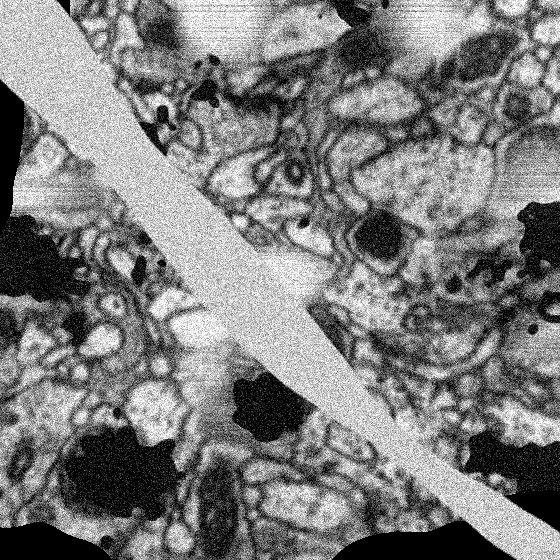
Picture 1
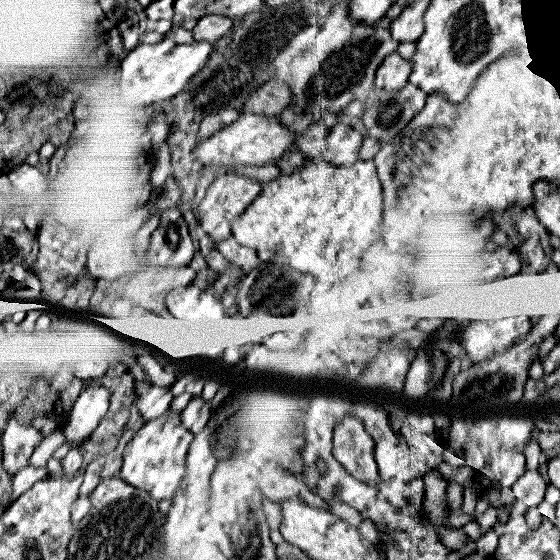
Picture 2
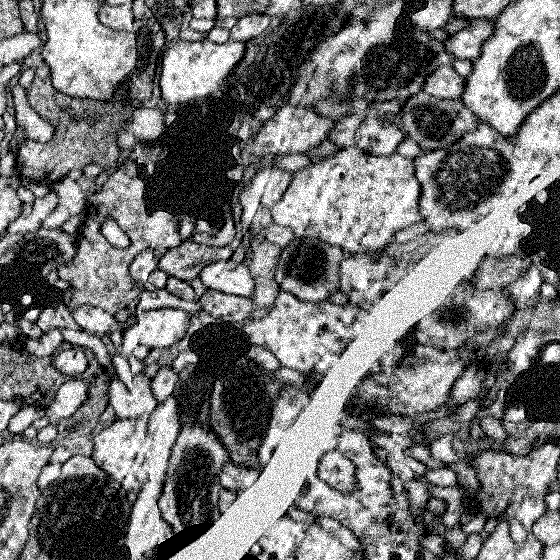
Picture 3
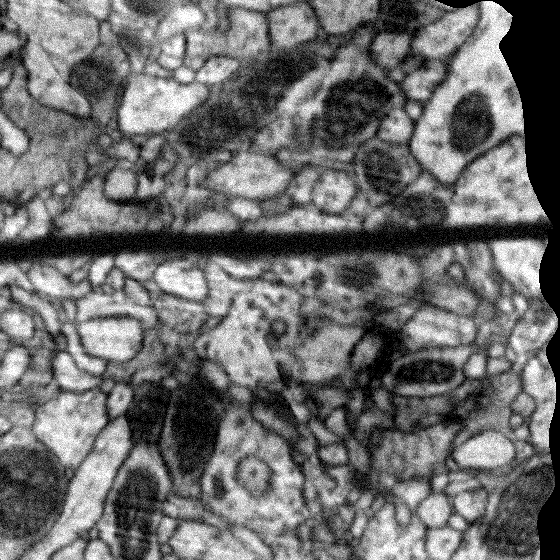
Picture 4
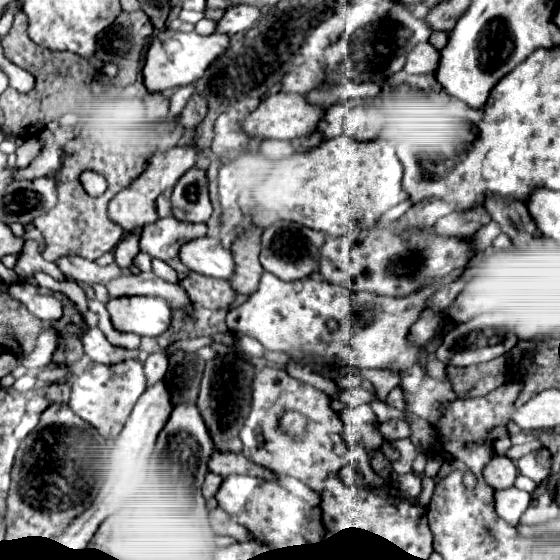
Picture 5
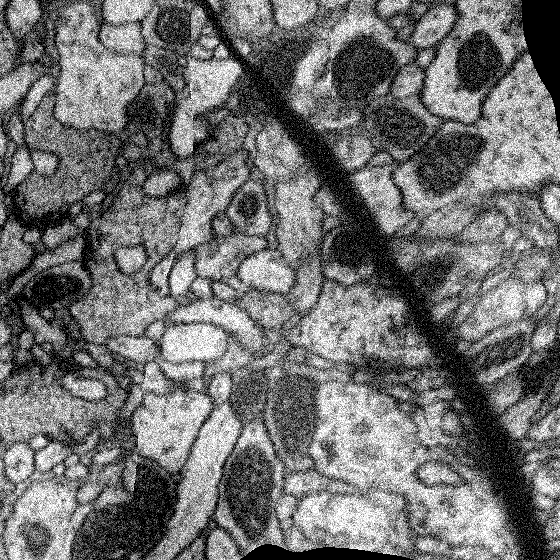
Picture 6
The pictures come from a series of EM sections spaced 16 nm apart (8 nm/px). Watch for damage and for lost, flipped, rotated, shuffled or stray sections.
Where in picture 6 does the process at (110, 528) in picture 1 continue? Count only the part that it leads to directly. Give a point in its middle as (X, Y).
(118, 552)

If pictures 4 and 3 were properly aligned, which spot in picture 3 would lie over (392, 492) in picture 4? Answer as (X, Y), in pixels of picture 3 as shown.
(506, 513)

